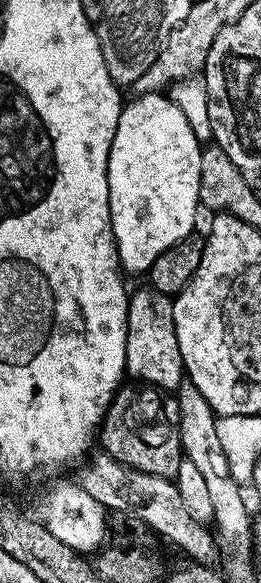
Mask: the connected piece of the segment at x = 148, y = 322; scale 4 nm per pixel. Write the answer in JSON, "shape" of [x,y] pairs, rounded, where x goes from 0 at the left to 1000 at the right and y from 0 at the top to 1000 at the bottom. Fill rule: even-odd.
{"shape":[[[579,496],[548,497],[510,497],[490,515],[490,566],[506,571],[506,588],[483,585],[487,642],[552,660],[686,666],[713,638],[659,549],[659,513]]]}

